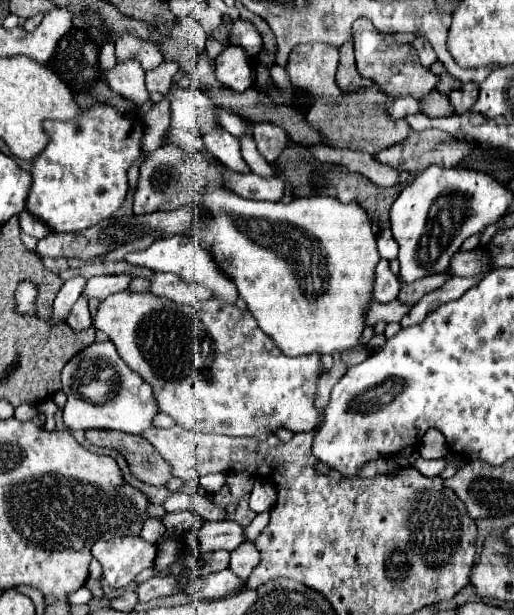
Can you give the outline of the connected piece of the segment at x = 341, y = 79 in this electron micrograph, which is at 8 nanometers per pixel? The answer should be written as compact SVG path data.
M348 41L340 47L340 65L338 65L338 73L336 73L336 85L340 89L354 91L360 87L370 85L372 81L360 77L360 73L356 71L356 63L354 63L354 45Z

